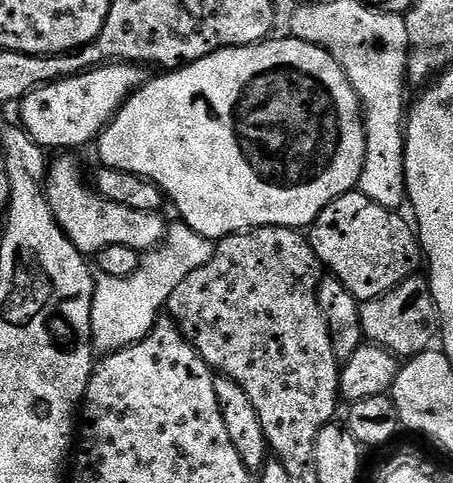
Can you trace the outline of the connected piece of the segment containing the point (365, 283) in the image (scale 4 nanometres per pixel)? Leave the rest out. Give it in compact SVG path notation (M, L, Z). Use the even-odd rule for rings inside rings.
M358 192L343 194L337 200L333 200L318 216L309 227L309 241L316 258L324 267L327 266L334 277L349 288L354 298L360 303L368 302L371 298L379 298L385 292L397 288L406 278L416 273L415 265L421 262L421 247L412 223L403 219L402 213L381 208L381 204L373 204L369 196Z

